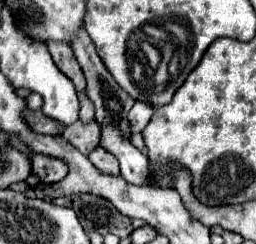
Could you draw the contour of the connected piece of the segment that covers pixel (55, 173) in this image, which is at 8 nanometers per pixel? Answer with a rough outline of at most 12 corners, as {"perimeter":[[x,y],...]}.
{"perimeter":[[34,154],[32,172],[44,184],[66,176],[66,162]]}

